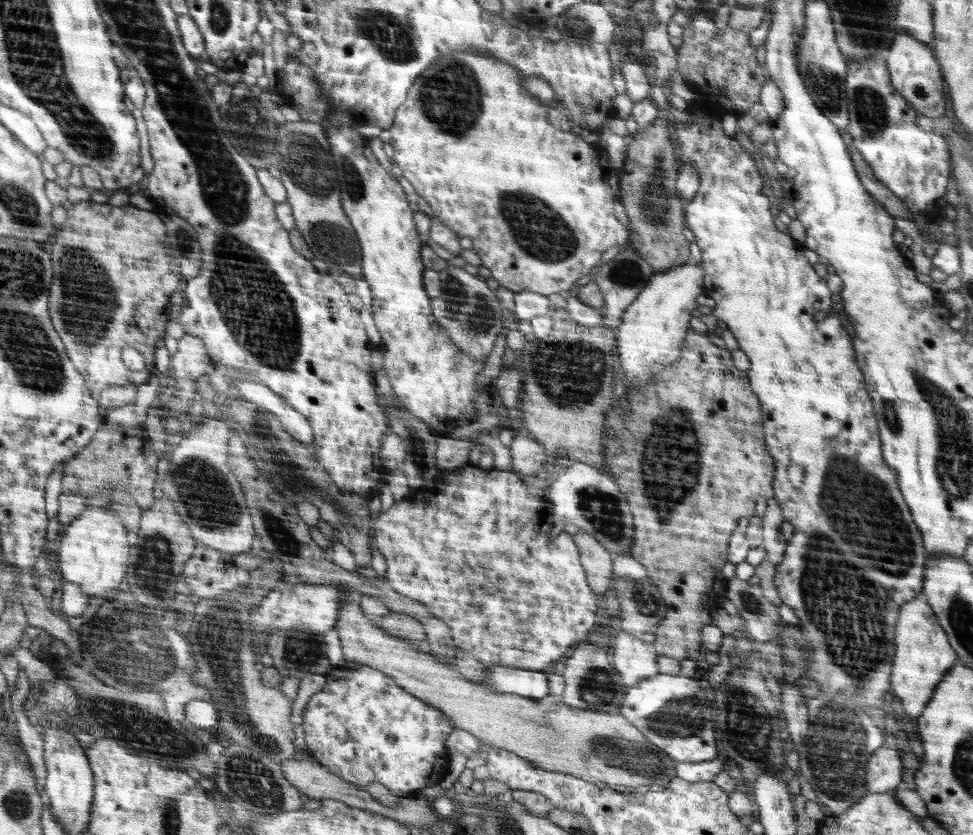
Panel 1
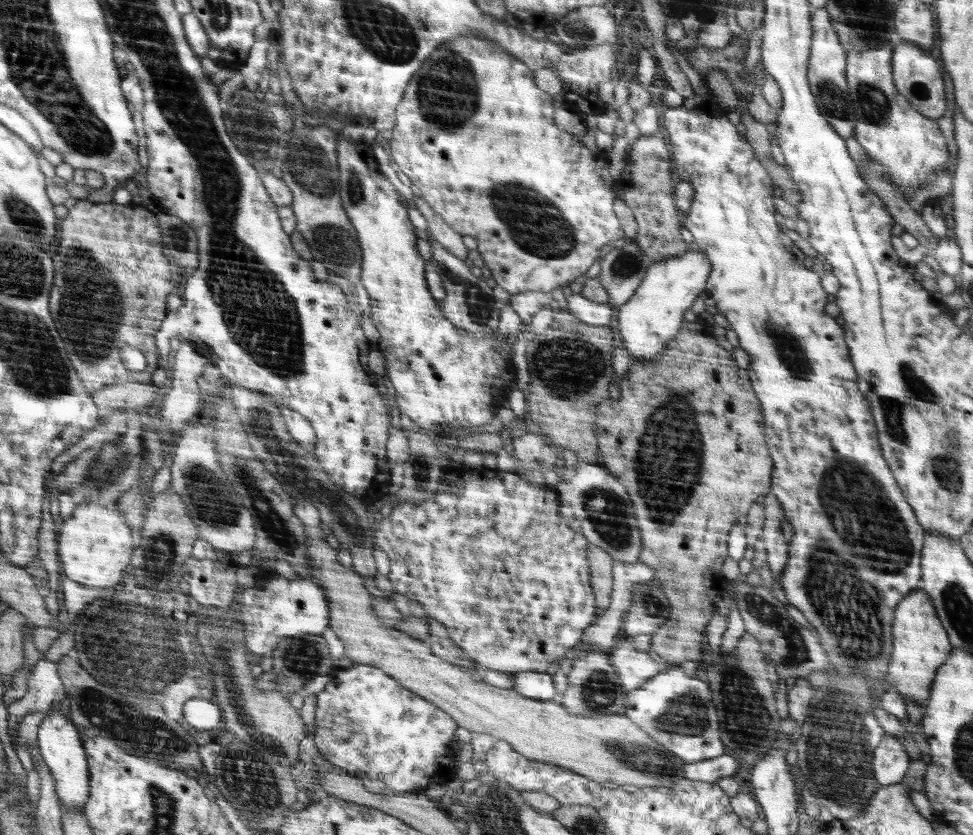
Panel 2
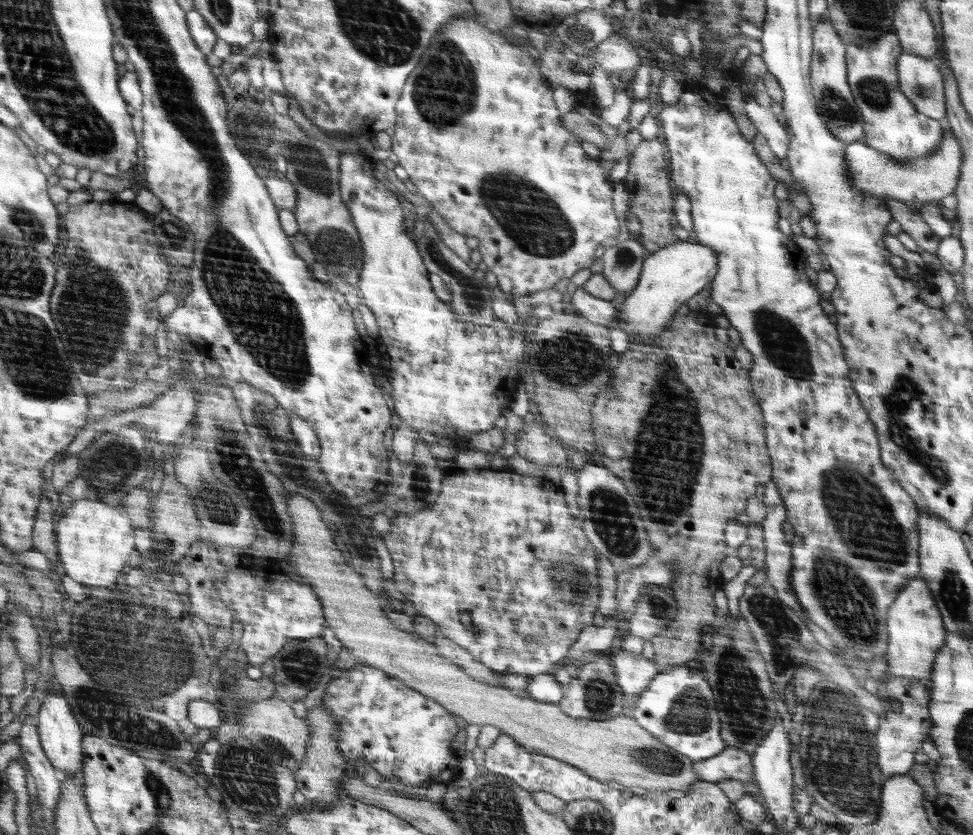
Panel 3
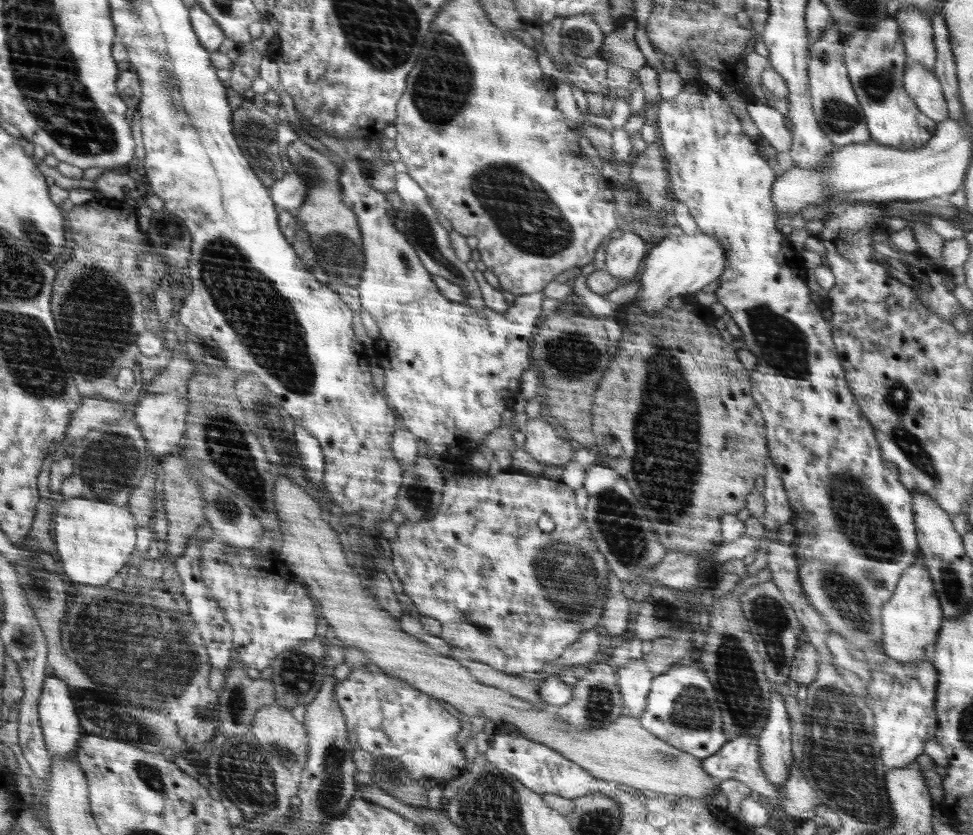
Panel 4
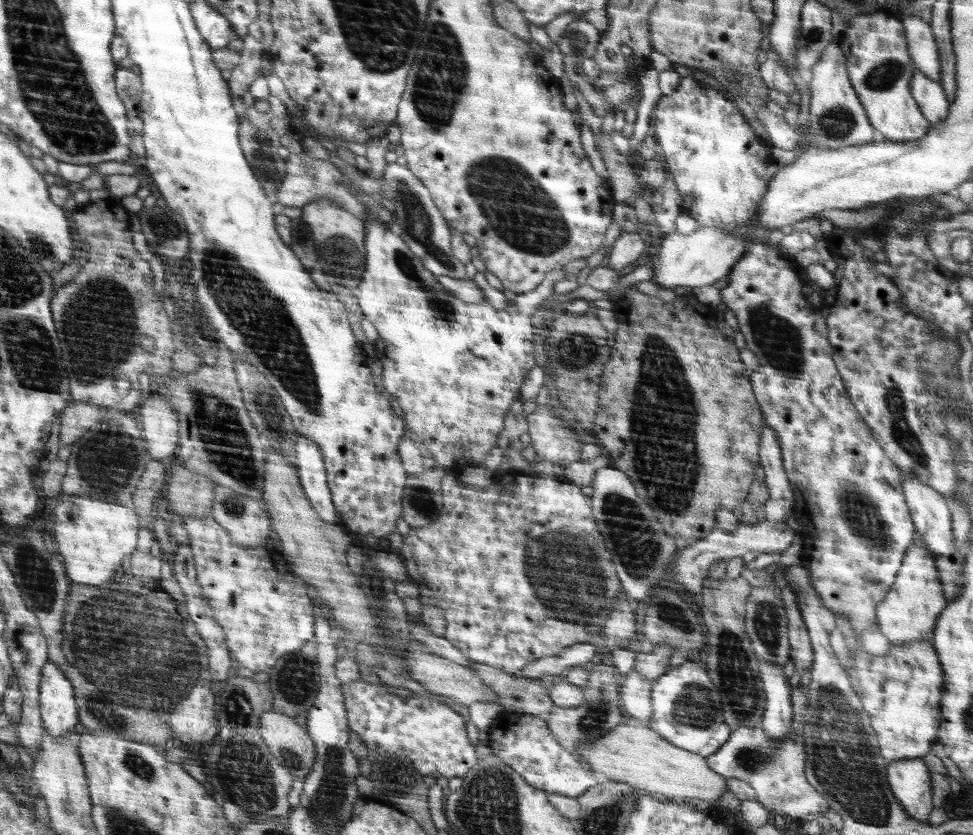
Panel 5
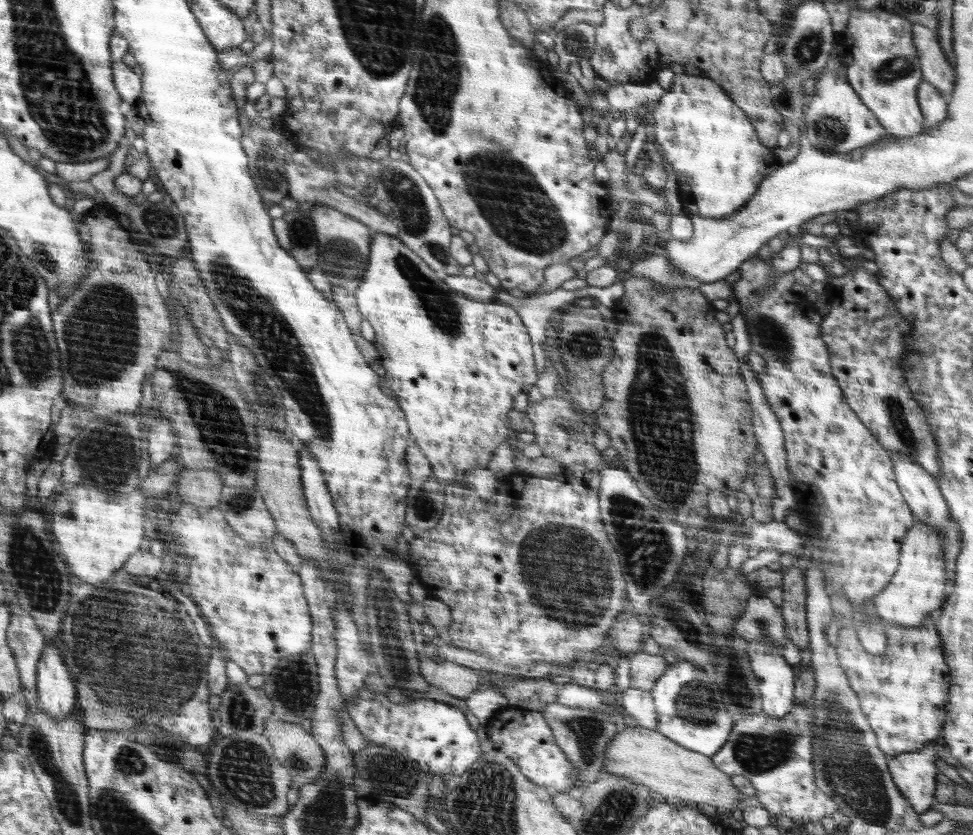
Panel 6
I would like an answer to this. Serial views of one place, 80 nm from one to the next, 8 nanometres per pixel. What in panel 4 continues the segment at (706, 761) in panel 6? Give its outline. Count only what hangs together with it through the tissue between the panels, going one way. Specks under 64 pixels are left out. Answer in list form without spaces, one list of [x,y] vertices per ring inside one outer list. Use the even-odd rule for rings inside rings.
[[[273,473],[276,510],[283,530],[283,548],[278,559],[310,586],[313,597],[322,607],[322,617],[334,634],[349,648],[364,651],[372,668],[401,678],[416,690],[448,702],[468,717],[482,714],[500,728],[512,727],[527,738],[554,747],[564,758],[579,763],[596,778],[626,784],[637,792],[677,798],[698,798],[719,791],[719,782],[704,769],[703,759],[664,742],[644,728],[638,718],[628,714],[610,726],[578,732],[558,722],[558,717],[550,715],[546,708],[536,708],[505,690],[482,684],[467,668],[403,631],[388,612],[380,610],[378,614],[368,614],[374,612],[376,600],[352,600],[370,594],[362,588],[362,579],[358,578],[356,570],[350,570],[346,564],[338,534],[320,518],[315,498],[286,474]]]

